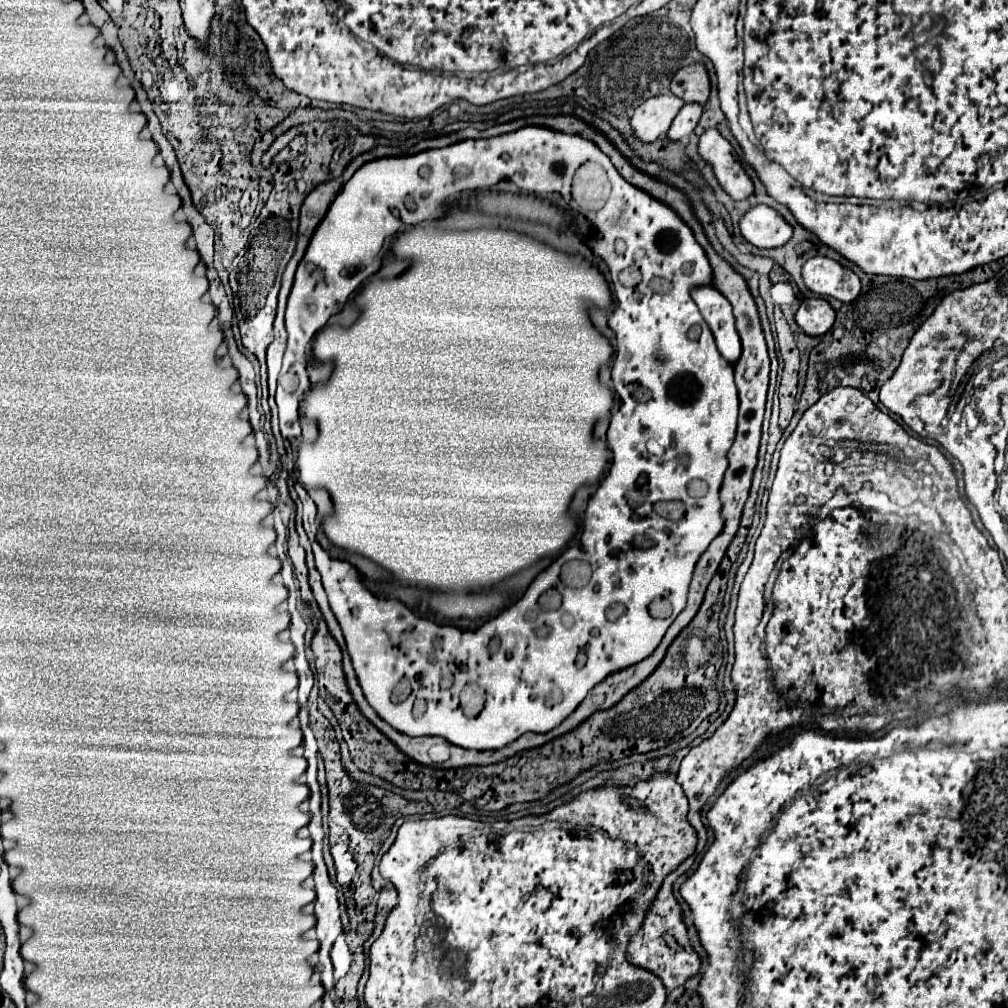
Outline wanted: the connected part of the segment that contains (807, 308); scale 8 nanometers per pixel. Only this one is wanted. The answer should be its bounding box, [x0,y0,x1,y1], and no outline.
[795,299,835,335]

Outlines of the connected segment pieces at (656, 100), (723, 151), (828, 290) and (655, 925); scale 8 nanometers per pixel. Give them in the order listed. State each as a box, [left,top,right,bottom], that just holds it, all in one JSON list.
[[631,95,685,141],[699,129,755,201],[803,257,861,303],[627,857,701,989]]

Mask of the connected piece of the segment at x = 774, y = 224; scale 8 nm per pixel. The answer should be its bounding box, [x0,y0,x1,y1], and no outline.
[739,205,793,249]

